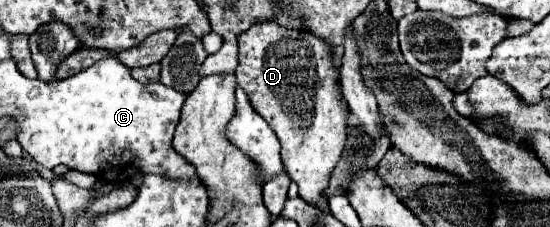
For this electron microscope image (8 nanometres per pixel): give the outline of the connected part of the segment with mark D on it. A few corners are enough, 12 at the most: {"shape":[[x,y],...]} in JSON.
{"shape":[[277,20],[237,40],[237,84],[321,194],[349,108],[331,42]]}

